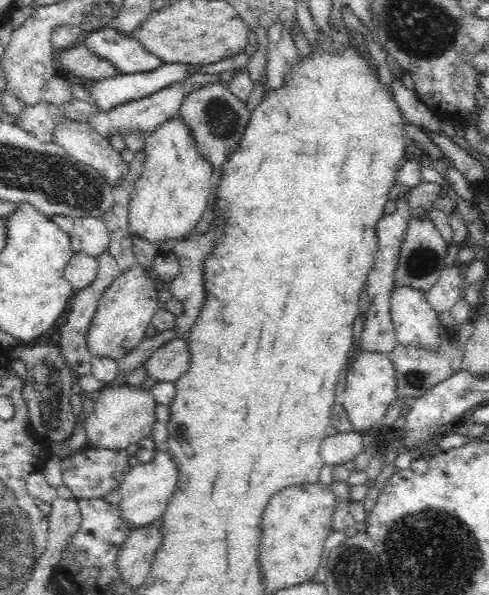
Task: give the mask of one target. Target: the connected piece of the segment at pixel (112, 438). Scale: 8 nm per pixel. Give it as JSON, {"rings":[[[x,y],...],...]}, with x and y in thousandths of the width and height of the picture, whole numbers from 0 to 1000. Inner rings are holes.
{"rings":[[[262,647],[213,650],[192,664],[190,689],[172,714],[178,751],[209,756],[254,756],[303,734],[319,711],[319,681],[311,659]]]}

